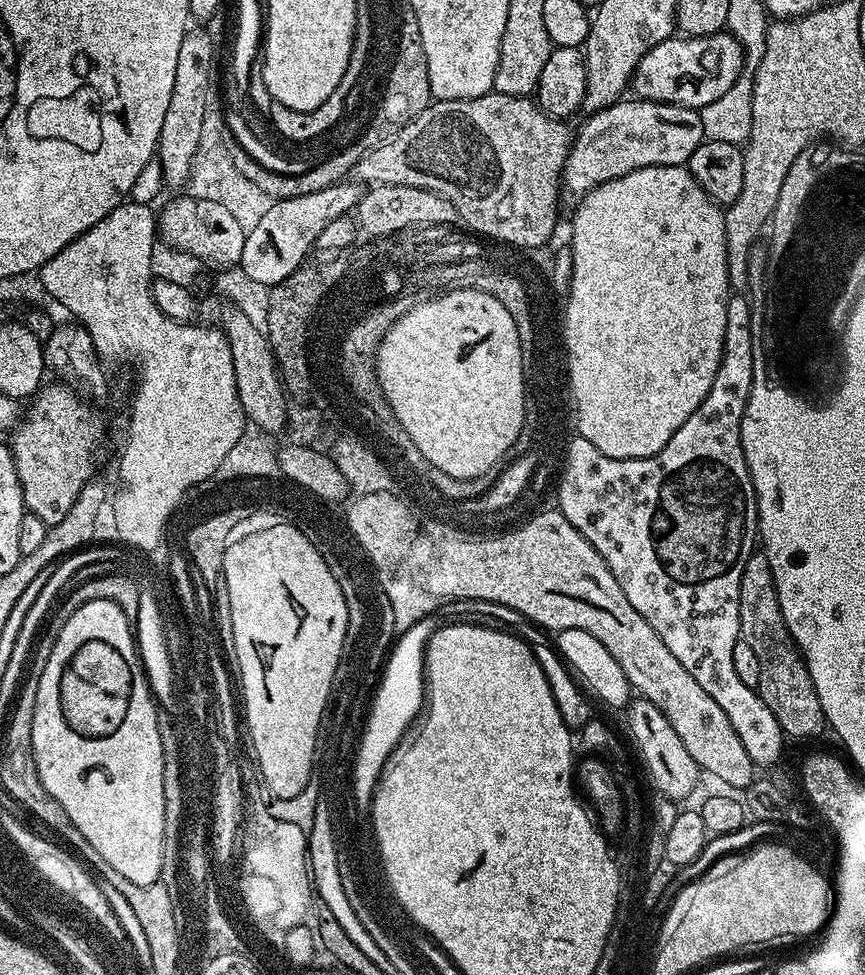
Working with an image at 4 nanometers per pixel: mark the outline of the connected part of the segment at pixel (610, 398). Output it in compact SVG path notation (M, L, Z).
M678 164L635 168L622 178L614 178L599 184L585 196L579 197L580 209L572 216L572 258L570 264L576 270L572 301L568 309L568 347L571 349L573 384L580 403L580 424L586 439L594 442L602 454L610 458L637 460L653 456L670 442L670 438L702 406L702 398L710 394L714 374L724 349L726 336L726 306L730 295L728 282L728 251L726 250L726 226L721 205L708 196L693 178L687 167Z

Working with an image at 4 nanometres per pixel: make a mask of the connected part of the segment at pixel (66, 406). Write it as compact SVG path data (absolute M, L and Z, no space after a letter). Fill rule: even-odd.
M50 384L41 387L27 405L26 418L11 433L10 447L24 491L25 509L51 526L66 518L79 492L93 479L96 451L104 440L104 420L68 384Z

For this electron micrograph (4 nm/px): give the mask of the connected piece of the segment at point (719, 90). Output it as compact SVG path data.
M727 30L715 32L709 36L673 38L662 41L658 46L654 46L654 50L650 50L644 55L642 62L638 62L638 66L632 72L630 88L641 100L653 100L663 104L681 104L687 108L699 110L710 106L710 102L722 98L722 94L726 94L726 90L730 90L730 86L734 86L734 82L741 79L744 69L744 47Z

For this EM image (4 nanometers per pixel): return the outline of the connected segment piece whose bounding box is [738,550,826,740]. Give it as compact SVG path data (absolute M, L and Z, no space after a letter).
M760 550L753 551L742 570L738 594L738 622L740 639L746 642L746 646L754 649L758 662L762 662L762 675L758 678L756 691L760 693L762 702L770 706L770 714L778 718L778 726L784 731L785 737L808 740L811 736L820 736L826 732L822 702L818 702L814 682L804 664L803 656L800 655L800 649L796 647L790 630L784 625L778 590L774 586L770 566Z

